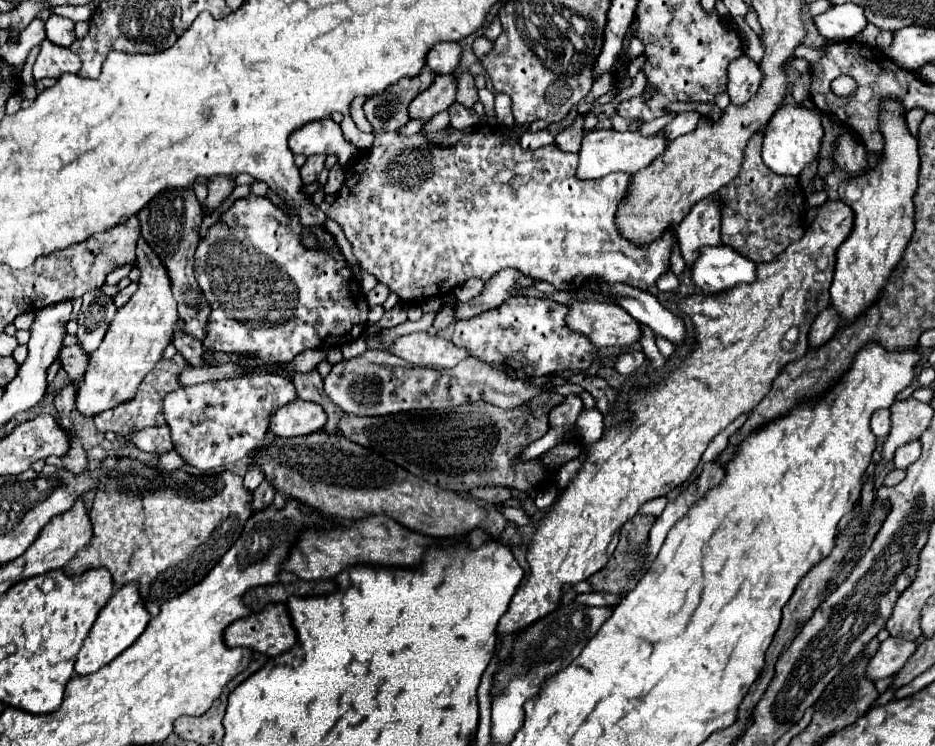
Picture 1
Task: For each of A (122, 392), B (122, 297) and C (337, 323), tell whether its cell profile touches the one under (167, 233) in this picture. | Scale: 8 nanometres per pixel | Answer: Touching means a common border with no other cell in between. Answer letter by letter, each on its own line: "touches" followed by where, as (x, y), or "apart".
A: touches (165, 271)
B: apart
C: touches (201, 290)

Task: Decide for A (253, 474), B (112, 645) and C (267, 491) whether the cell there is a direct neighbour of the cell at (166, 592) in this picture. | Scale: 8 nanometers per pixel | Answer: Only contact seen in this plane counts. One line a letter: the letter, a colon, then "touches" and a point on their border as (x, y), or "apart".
A: touches (245, 486)
B: touches (139, 595)
C: touches (251, 502)

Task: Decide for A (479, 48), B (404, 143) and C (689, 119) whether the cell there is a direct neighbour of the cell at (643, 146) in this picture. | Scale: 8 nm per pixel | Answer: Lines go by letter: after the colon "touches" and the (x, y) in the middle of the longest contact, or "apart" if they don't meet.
A: apart
B: touches (597, 178)
C: touches (664, 137)

